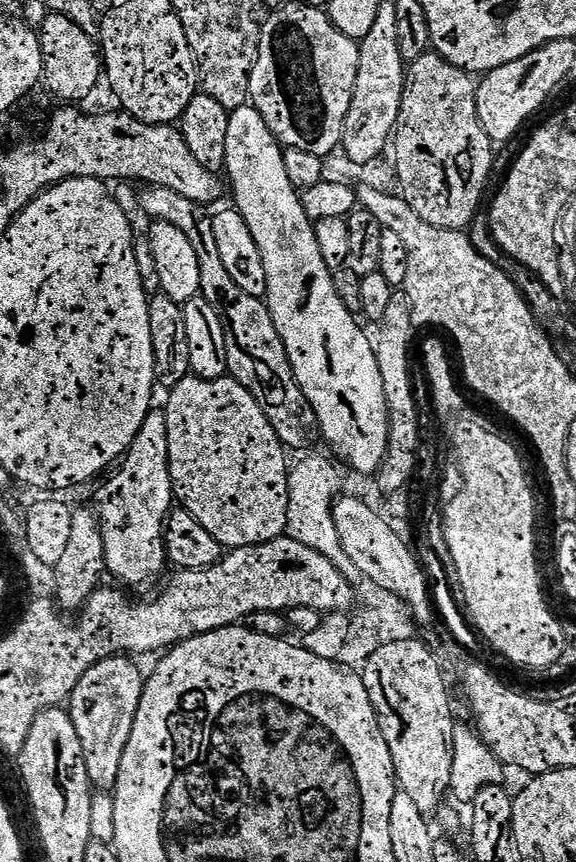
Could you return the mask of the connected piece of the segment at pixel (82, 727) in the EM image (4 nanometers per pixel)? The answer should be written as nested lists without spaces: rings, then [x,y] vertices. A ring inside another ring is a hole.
[[[127,655],[107,656],[104,660],[98,661],[94,666],[90,666],[90,670],[86,670],[86,674],[82,674],[82,678],[78,682],[78,686],[74,686],[72,695],[66,704],[66,711],[74,722],[74,730],[78,730],[78,742],[82,742],[82,754],[86,762],[86,774],[88,781],[92,784],[93,789],[97,793],[111,793],[118,782],[118,770],[122,768],[122,754],[126,750],[126,742],[130,742],[130,730],[134,730],[134,718],[138,714],[138,706],[142,702],[142,694],[144,693],[145,673],[140,673],[140,668],[135,664],[135,659],[129,658]]]

